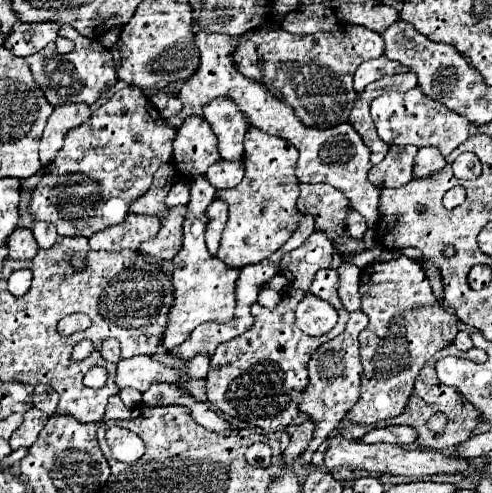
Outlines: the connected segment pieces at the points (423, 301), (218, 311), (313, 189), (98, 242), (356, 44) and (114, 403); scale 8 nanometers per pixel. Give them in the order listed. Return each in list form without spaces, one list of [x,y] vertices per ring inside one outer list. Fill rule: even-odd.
[[[399,256],[389,262],[373,262],[361,270],[361,310],[369,316],[369,326],[359,334],[359,354],[363,364],[361,396],[345,414],[339,426],[315,450],[311,464],[321,466],[329,440],[349,424],[377,424],[395,418],[413,392],[413,382],[429,358],[449,346],[457,334],[457,320],[435,298],[431,284],[417,260]]]
[[[201,174],[197,178],[193,178],[191,182],[191,202],[187,204],[189,212],[187,218],[183,222],[185,234],[183,234],[183,246],[179,250],[179,254],[173,258],[173,304],[169,308],[169,318],[167,318],[167,326],[163,332],[163,340],[165,342],[165,350],[173,350],[175,346],[179,346],[181,342],[185,342],[189,338],[189,334],[203,322],[213,320],[213,322],[227,322],[229,318],[233,318],[233,310],[235,310],[235,280],[239,276],[237,268],[225,266],[219,258],[211,256],[207,246],[205,246],[205,226],[207,226],[207,218],[205,218],[205,208],[215,200],[215,188],[209,184],[207,176]]]
[[[299,184],[299,200],[297,200],[297,210],[305,214],[315,216],[315,230],[323,230],[329,238],[337,234],[337,230],[345,230],[345,208],[349,206],[349,200],[341,196],[341,192],[329,184]]]
[[[127,214],[123,224],[109,226],[101,232],[95,232],[89,238],[91,250],[137,250],[139,244],[151,240],[161,230],[161,220],[157,216],[143,216],[143,214]]]
[[[265,20],[261,22],[261,26],[241,34],[239,38],[241,42],[237,44],[237,50],[231,56],[235,62],[235,68],[247,78],[261,82],[281,102],[289,104],[295,110],[297,118],[301,118],[301,122],[311,128],[333,128],[341,122],[347,122],[353,102],[357,98],[357,92],[353,88],[353,74],[357,66],[369,58],[383,56],[385,52],[383,38],[379,34],[375,34],[373,30],[367,30],[365,26],[353,26],[353,24],[341,24],[333,32],[317,32],[317,34],[309,34],[301,38],[301,36],[293,36],[285,32],[283,28],[271,28],[271,22]]]
[[[111,396],[103,420],[129,420],[129,418],[131,418],[131,410],[121,402],[119,396]]]

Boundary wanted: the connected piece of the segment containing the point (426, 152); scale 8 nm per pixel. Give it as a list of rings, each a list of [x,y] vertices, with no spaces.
[[[423,146],[423,148],[419,148],[417,166],[415,166],[413,174],[415,174],[415,178],[431,176],[431,172],[441,170],[443,166],[445,166],[445,158],[441,156],[441,152],[435,150],[433,146]]]

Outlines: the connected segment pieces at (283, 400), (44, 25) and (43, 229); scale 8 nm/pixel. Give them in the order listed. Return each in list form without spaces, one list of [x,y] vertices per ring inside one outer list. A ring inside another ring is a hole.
[[[323,268],[313,278],[313,284],[309,288],[315,296],[327,300],[333,304],[339,312],[339,322],[335,328],[323,336],[309,336],[301,332],[295,326],[295,306],[305,296],[303,290],[287,288],[281,292],[281,302],[269,310],[255,302],[251,306],[251,314],[255,318],[253,326],[241,334],[239,338],[233,338],[229,342],[223,342],[217,346],[215,354],[211,356],[211,366],[207,374],[207,398],[213,406],[217,406],[221,412],[239,418],[251,426],[261,428],[263,432],[281,432],[285,430],[299,414],[299,398],[307,388],[307,362],[321,346],[323,342],[335,338],[345,330],[345,324],[349,320],[349,312],[345,306],[341,306],[341,300],[337,298],[337,274],[333,268]]]
[[[19,22],[7,36],[5,46],[15,56],[29,56],[39,52],[49,42],[55,42],[59,54],[73,51],[74,43],[57,35],[61,24],[55,22]]]
[[[33,222],[33,234],[35,234],[35,240],[39,242],[39,248],[43,248],[43,250],[51,248],[57,240],[55,226],[47,224],[47,222]]]

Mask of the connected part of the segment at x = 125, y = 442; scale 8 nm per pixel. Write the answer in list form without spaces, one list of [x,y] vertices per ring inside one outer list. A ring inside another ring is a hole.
[[[113,426],[107,430],[107,444],[117,460],[125,463],[135,462],[141,458],[145,452],[145,445],[139,436],[134,432],[129,432],[127,428]]]

